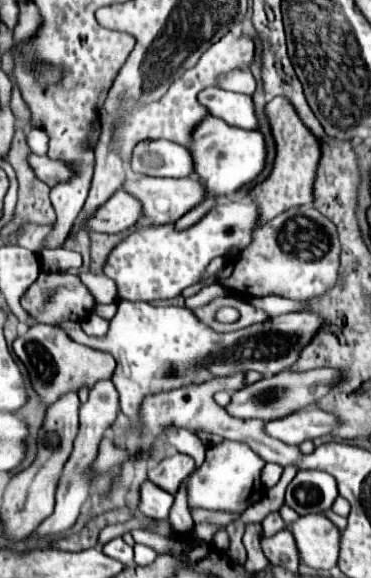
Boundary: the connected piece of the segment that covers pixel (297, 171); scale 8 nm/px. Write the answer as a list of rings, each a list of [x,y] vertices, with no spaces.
[[[284,96],[270,100],[264,108],[264,114],[270,122],[270,130],[272,130],[272,136],[276,142],[276,158],[274,158],[274,166],[272,166],[272,172],[268,174],[268,178],[250,190],[250,196],[258,206],[258,226],[266,224],[274,216],[286,212],[288,208],[312,204],[314,172],[316,172],[316,166],[320,160],[318,140],[298,120],[298,114],[294,112],[294,108],[290,108],[290,100],[286,100]]]

